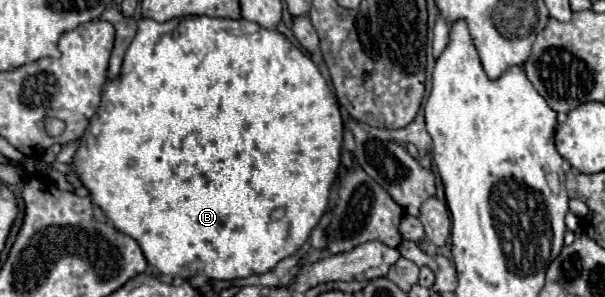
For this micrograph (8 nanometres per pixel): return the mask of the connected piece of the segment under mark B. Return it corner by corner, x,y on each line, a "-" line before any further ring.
184,16
172,18
162,24
152,18
142,18
138,22
134,40
124,54
118,78
108,80
102,88
100,108
82,134
72,162
61,164
54,161
50,166
58,168
62,174
76,174
88,188
92,204
102,208
116,230
132,236
138,242
146,262
160,274
172,276
176,280
186,280
196,274
204,274
210,280
236,280
272,270
280,260
294,254
308,240
312,228
324,216
330,200
330,190
340,166
342,134
342,116
332,88
322,78
318,66
310,60
310,56
290,44
278,30
266,30
242,18
230,20
210,16

